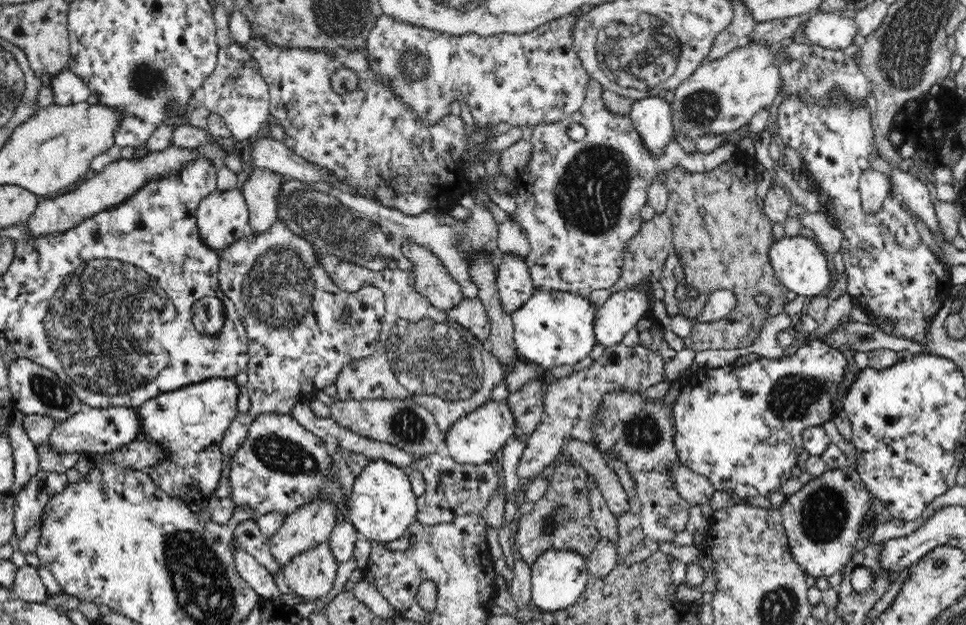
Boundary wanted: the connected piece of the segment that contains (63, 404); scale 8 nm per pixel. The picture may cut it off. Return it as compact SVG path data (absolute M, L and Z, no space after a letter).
M18 357L10 364L9 387L11 388L16 410L22 411L25 415L50 416L59 424L68 420L77 412L86 409L84 403L78 399L78 396L67 382L62 382L62 379L56 373L27 358Z

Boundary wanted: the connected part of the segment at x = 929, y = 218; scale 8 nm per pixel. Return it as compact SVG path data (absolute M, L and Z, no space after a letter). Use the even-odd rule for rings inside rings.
M900 169L893 170L892 180L900 198L913 210L914 214L918 214L930 230L939 232L938 219L934 213L934 205L930 201L932 198L928 188L920 180Z

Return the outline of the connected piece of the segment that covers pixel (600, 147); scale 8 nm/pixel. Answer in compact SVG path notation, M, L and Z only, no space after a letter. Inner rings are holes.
M591 79L586 89L584 102L577 113L571 114L569 117L563 118L558 122L535 126L531 139L529 140L532 145L532 154L527 167L517 178L517 192L514 194L516 198L516 211L509 219L519 222L528 235L530 252L528 253L527 266L529 267L529 272L536 291L556 290L557 292L570 292L575 296L586 299L594 291L610 290L610 288L614 287L614 284L618 282L620 276L622 276L622 268L624 268L623 252L625 251L625 248L628 246L630 240L640 232L640 227L642 226L642 223L645 222L641 217L641 208L647 204L647 190L656 180L656 174L658 174L658 172L664 172L664 170L668 172L672 166L682 166L682 168L686 169L689 173L706 172L707 170L712 170L713 168L720 166L720 164L726 162L726 160L733 159L734 152L738 151L737 143L729 142L706 154L701 153L698 150L686 152L680 147L680 144L676 143L674 140L669 142L669 145L665 148L665 153L661 157L652 157L646 150L646 147L642 144L640 135L636 132L631 118L628 115L620 116L612 114L610 110L606 109L606 105L604 105L604 101L602 101L603 89L603 86L598 81ZM572 122L582 124L582 126L586 128L586 134L582 140L572 140L572 138L568 136L568 126L570 126Z

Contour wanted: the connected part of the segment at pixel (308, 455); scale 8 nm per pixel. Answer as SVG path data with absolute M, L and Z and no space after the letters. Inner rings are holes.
M262 414L250 422L244 442L230 454L230 499L242 509L250 509L253 520L274 511L286 518L297 508L324 499L326 503L334 503L337 525L350 518L348 498L344 498L334 466L323 438L306 430L291 415Z

